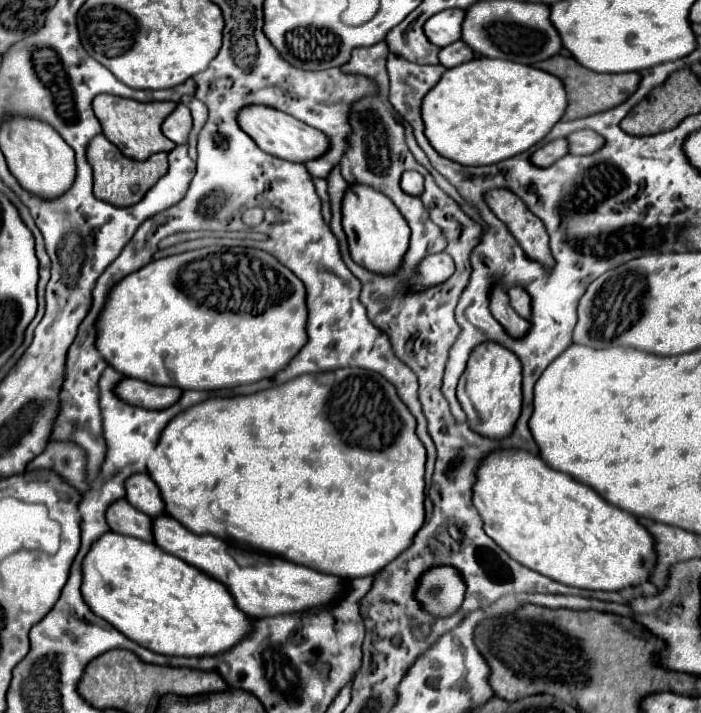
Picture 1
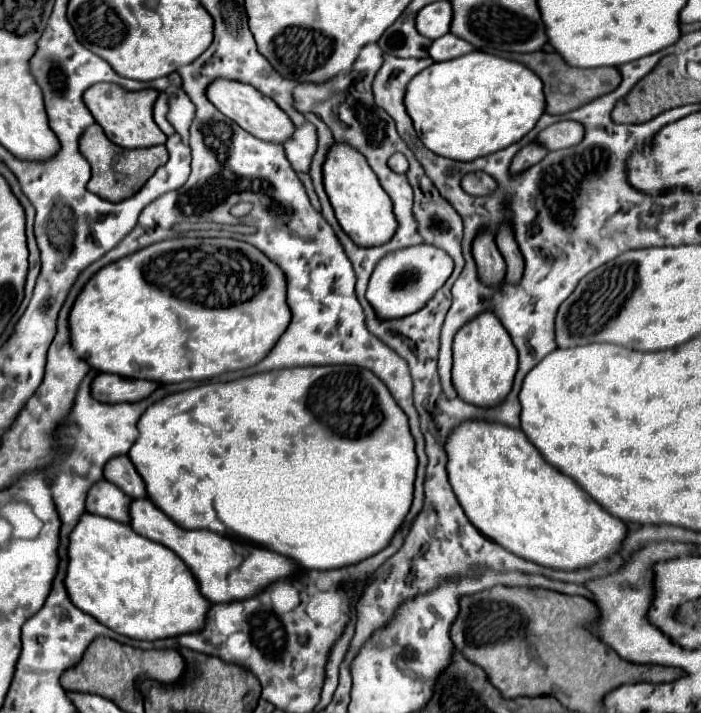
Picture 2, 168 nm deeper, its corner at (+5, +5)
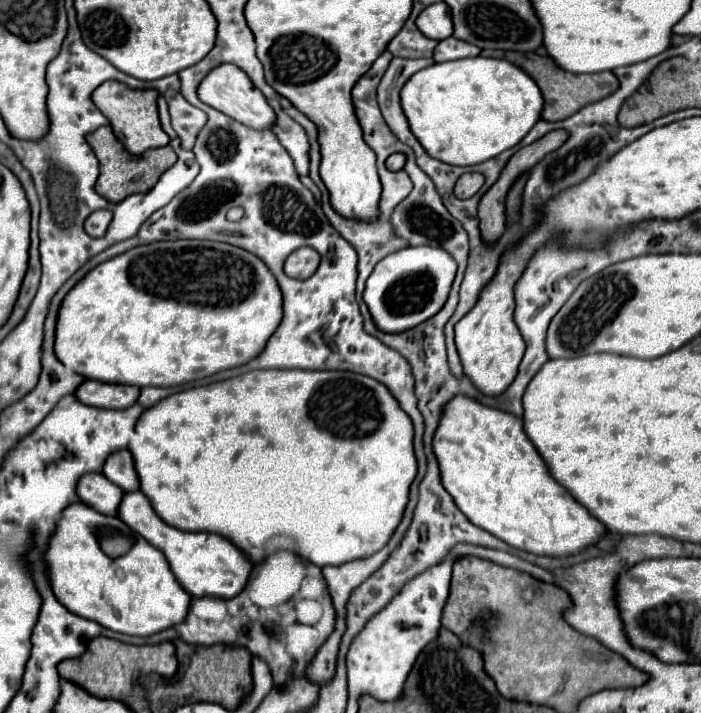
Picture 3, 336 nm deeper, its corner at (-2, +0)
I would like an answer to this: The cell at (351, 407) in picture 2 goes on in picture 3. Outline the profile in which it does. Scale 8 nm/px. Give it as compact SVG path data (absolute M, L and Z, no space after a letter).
M263 369L263 371L249 371L245 375L239 375L239 377L233 377L233 379L227 379L227 381L217 381L217 383L211 383L211 385L203 385L203 387L193 387L193 389L187 389L187 391L179 391L179 393L173 393L165 399L161 399L159 403L151 405L149 409L145 409L145 413L141 413L141 417L137 419L137 425L135 425L135 437L129 441L129 451L133 455L133 461L135 461L135 471L137 471L137 477L139 477L139 489L141 493L145 493L145 497L149 497L155 513L167 523L167 525L173 525L175 529L181 529L181 531L209 531L209 533L217 533L221 537L225 537L227 541L231 541L237 549L241 549L251 563L259 563L267 553L263 549L265 541L273 535L291 535L297 543L299 543L299 549L297 553L319 565L319 567L325 567L325 565L343 565L347 561L355 561L355 559L363 559L363 557L369 557L373 553L377 553L387 541L389 537L393 535L395 527L399 525L401 517L403 517L403 509L409 501L409 485L413 483L415 475L417 475L417 461L415 461L415 453L413 453L413 425L411 425L411 419L409 415L399 407L397 399L389 393L389 389L371 379L371 377L365 377L365 375L357 375L357 373L349 373L349 371L301 371L301 369Z

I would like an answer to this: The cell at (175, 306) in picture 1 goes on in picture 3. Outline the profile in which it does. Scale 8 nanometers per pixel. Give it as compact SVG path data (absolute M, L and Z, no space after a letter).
M157 241L99 263L65 295L55 325L55 355L85 379L135 387L175 387L257 357L281 315L281 289L267 265L249 251L217 241Z

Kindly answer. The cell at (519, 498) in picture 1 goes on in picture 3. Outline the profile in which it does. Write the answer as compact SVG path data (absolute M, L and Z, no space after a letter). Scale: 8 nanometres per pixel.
M453 397L433 437L441 483L465 517L515 549L535 555L571 555L595 543L605 527L579 505L547 471L523 431L523 419L485 407L471 397Z

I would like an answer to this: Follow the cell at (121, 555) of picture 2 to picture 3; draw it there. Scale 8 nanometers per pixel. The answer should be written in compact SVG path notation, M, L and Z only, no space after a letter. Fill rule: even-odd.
M81 501L61 511L43 559L57 601L71 613L93 619L111 631L147 637L185 621L189 611L191 597L173 579L163 553L133 533L119 517L105 517ZM107 547L123 551L111 557L103 551Z

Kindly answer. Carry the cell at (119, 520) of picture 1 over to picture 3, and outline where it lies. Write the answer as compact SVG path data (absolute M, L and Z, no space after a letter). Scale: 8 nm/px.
M85 473L77 483L77 497L105 515L117 515L123 491L101 473Z

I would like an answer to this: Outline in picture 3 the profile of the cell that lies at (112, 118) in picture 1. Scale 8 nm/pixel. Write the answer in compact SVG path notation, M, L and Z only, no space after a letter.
M105 81L93 91L93 101L101 109L101 113L111 121L115 137L125 145L131 155L141 155L153 147L165 147L169 143L167 133L161 129L157 115L157 97L155 89L129 89L119 81Z

